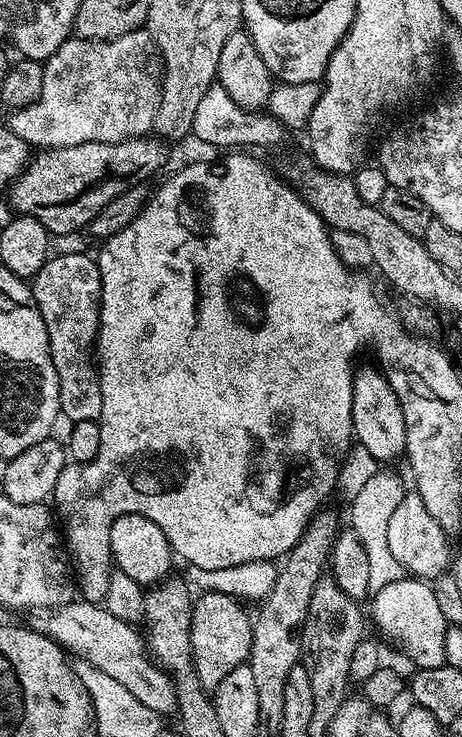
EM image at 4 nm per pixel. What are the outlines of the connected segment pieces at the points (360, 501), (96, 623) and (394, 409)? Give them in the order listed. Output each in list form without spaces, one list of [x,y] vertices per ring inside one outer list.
[[[379,470],[370,478],[356,497],[350,500],[352,506],[351,531],[358,534],[362,546],[366,546],[366,558],[370,558],[370,586],[372,592],[383,593],[390,582],[405,579],[404,565],[390,550],[387,542],[386,528],[390,526],[390,517],[402,502],[406,491],[406,485],[392,472]]]
[[[74,598],[61,608],[37,611],[32,618],[30,627],[35,632],[59,644],[65,653],[71,654],[76,660],[90,662],[90,666],[102,670],[102,674],[110,674],[110,678],[126,686],[126,690],[130,690],[130,694],[134,694],[142,706],[150,706],[150,710],[162,718],[168,718],[168,715],[172,716],[177,711],[172,677],[149,655],[141,633],[136,633],[137,629],[133,625],[114,618],[107,608],[83,598]]]
[[[357,367],[352,374],[352,434],[355,443],[379,462],[401,459],[410,435],[410,425],[404,419],[400,393],[393,381],[379,367]]]

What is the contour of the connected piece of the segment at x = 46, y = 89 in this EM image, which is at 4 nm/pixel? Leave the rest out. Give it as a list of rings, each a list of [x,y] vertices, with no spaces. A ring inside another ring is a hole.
[[[137,30],[130,34],[122,34],[113,40],[78,40],[69,38],[66,42],[62,42],[62,46],[58,46],[58,50],[54,50],[54,54],[50,54],[48,60],[43,61],[43,65],[44,77],[42,78],[42,94],[40,97],[30,106],[15,109],[9,115],[12,117],[6,120],[6,126],[9,130],[14,134],[18,134],[18,138],[25,140],[33,149],[65,148],[66,146],[78,146],[82,142],[106,142],[107,144],[113,144],[123,140],[132,140],[135,136],[147,136],[152,132],[154,114],[158,110],[158,102],[160,101],[162,61],[156,51],[156,44],[152,41],[152,35],[148,31]]]

